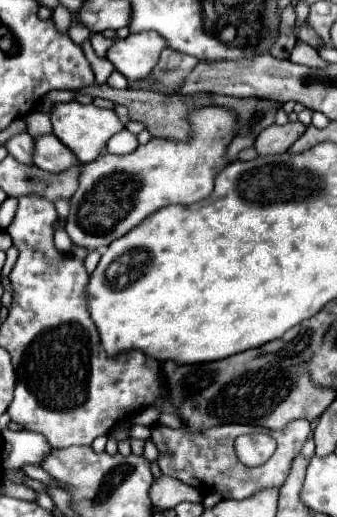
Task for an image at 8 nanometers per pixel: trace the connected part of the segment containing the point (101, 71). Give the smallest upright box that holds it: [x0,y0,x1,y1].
[81,37,115,83]

